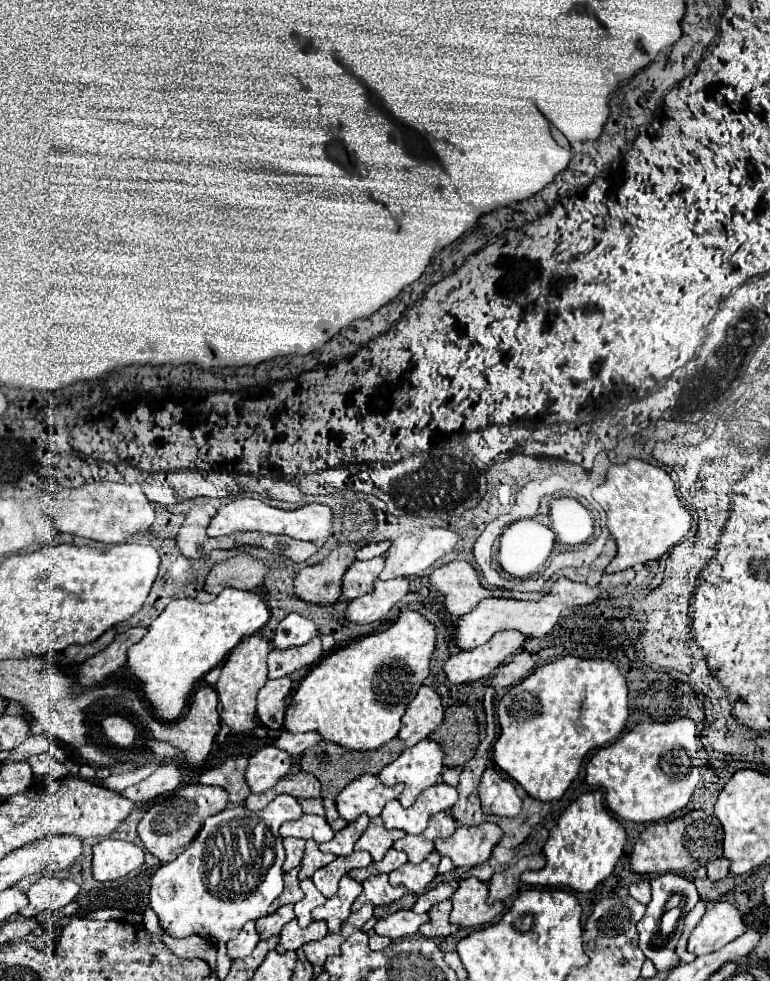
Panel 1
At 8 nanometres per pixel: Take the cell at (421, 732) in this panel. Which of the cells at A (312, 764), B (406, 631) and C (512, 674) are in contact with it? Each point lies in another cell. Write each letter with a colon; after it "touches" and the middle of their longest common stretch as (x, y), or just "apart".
A: touches (403, 741)
B: touches (406, 709)
C: apart

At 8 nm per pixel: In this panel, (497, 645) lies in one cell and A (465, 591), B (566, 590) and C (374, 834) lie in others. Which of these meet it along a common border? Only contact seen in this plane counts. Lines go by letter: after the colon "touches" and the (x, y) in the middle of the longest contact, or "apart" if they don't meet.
A: apart
B: touches (492, 636)
C: apart

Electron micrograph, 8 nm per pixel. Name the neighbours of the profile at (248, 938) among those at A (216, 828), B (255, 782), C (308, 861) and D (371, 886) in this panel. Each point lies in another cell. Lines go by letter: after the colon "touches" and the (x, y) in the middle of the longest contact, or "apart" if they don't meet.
A: touches (241, 928)
B: apart
C: apart
D: apart

